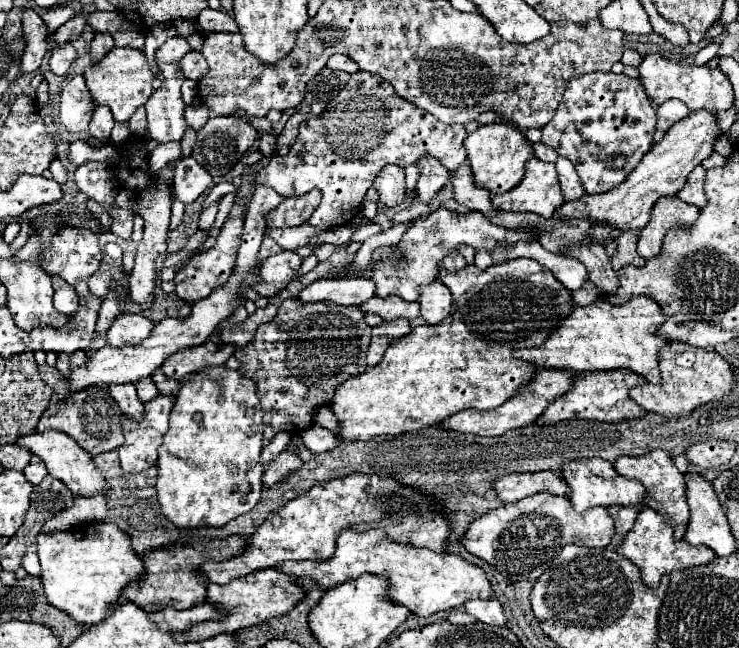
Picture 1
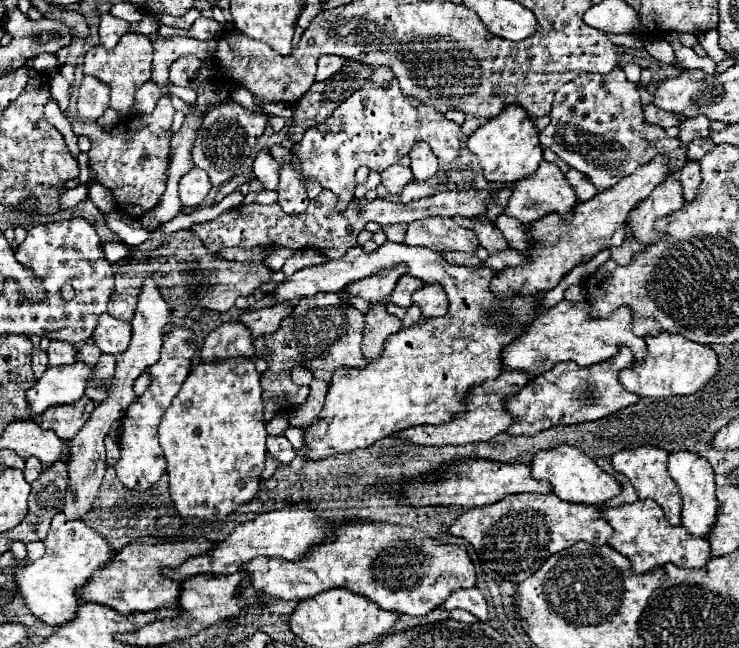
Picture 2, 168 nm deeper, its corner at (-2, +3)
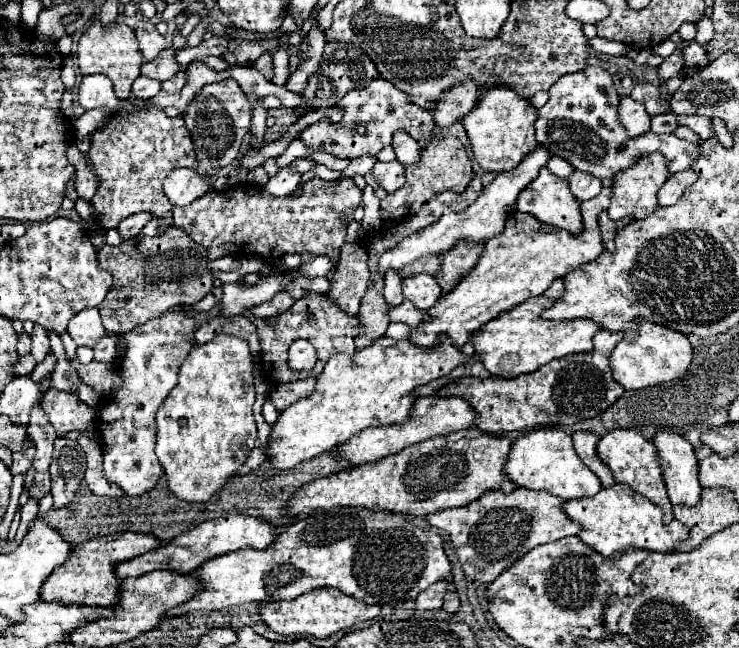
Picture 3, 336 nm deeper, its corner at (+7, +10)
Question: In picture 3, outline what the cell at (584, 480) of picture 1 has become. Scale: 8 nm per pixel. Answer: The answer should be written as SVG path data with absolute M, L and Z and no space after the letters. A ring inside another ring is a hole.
M537 428L521 436L509 452L505 472L517 486L529 490L547 490L563 500L595 496L601 490L601 480L579 460L573 450L571 436L559 428Z

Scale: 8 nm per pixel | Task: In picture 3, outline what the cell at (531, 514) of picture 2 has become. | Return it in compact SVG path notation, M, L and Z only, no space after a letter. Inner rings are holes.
M517 488L511 494L499 490L485 492L479 500L467 506L429 514L427 522L451 536L451 544L457 548L465 576L481 584L493 582L503 568L515 564L515 560L523 558L531 548L583 530L563 512L563 500L549 492L535 492L527 488Z

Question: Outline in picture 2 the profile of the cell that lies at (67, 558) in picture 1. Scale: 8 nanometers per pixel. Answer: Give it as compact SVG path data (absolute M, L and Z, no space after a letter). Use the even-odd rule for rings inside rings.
M62 513L52 517L52 525L44 539L46 553L38 561L20 567L14 575L14 583L22 601L26 603L30 615L44 621L46 625L64 625L76 613L80 599L76 595L76 587L84 585L90 575L102 567L108 559L112 559L114 551L108 547L102 535L96 535L82 521L70 521Z

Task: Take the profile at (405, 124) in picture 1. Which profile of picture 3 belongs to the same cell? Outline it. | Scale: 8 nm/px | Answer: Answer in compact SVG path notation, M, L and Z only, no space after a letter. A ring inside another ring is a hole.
M381 76L371 80L371 84L363 90L347 92L347 96L343 96L343 102L339 102L335 108L339 108L343 112L343 120L339 124L331 124L327 118L321 118L319 122L307 126L301 132L299 140L307 148L325 150L325 152L333 154L335 158L359 158L359 156L377 158L377 154L387 144L391 144L391 136L397 130L407 130L419 144L435 140L433 130L437 128L437 124L433 120L433 114L429 110L413 104L405 92L399 92L393 84L387 84L387 80L383 80ZM359 124L363 124L367 128L365 134L357 132Z

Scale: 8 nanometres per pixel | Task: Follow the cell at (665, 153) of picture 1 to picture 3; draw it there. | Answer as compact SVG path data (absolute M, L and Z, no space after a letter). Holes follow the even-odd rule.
M603 186L599 196L581 202L583 230L575 236L567 230L549 228L531 214L513 212L505 222L505 230L485 242L477 266L429 310L431 322L425 322L411 332L411 342L415 340L415 344L433 346L435 338L445 332L453 344L461 348L469 334L483 328L491 318L497 318L501 312L507 312L517 304L543 294L555 278L561 278L583 262L595 260L605 250L599 230L599 214L609 208L609 200L611 186Z

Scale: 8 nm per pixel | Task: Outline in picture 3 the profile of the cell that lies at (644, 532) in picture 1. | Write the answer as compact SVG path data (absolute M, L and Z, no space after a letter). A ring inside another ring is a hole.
M615 484L613 488L601 488L595 496L589 498L567 500L563 504L563 510L571 520L583 526L579 538L603 556L613 556L627 548L641 548L651 552L677 552L679 544L689 538L689 530L685 528L685 524L679 524L677 520L663 524L663 510L623 484Z

